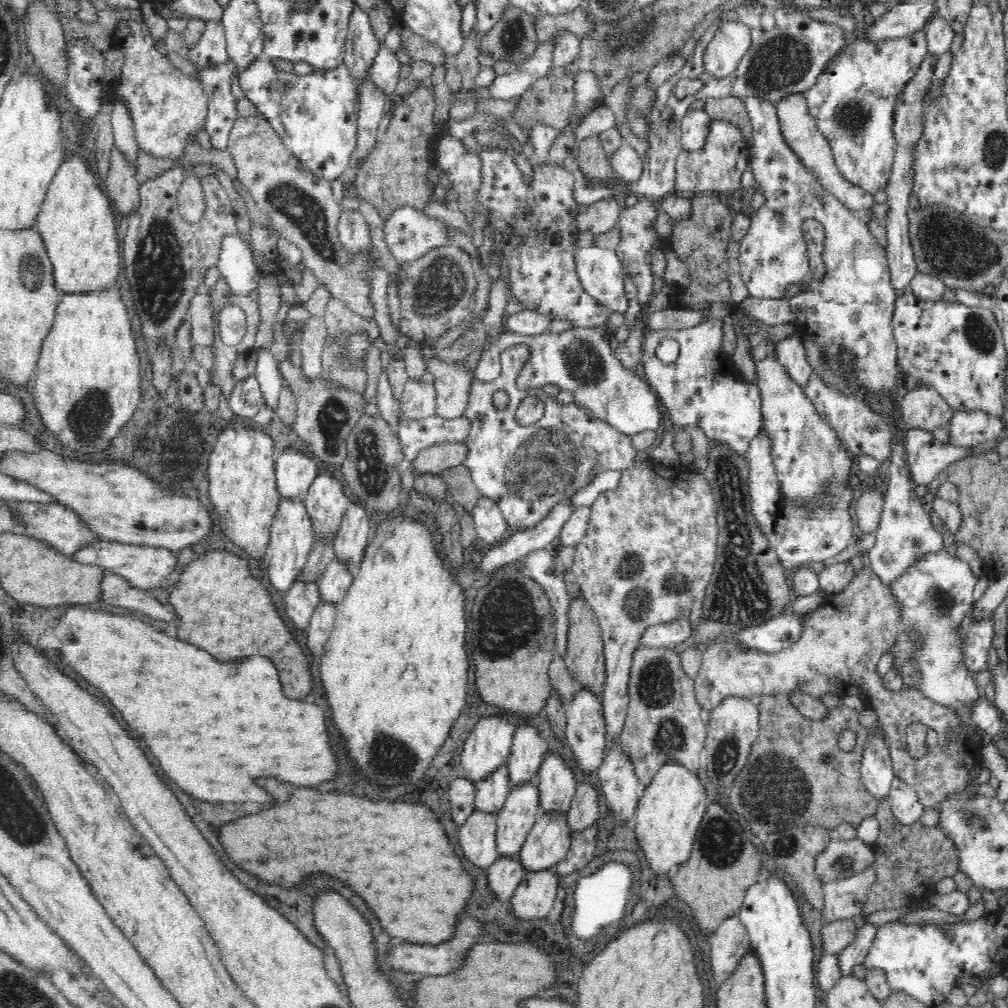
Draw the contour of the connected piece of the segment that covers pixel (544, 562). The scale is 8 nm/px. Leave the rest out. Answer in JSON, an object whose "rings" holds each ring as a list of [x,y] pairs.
{"rings":[[[545,548],[530,553],[523,561],[526,572],[522,574],[534,580],[544,590],[552,606],[556,627],[554,653],[564,658],[568,648],[570,604],[572,604],[572,597],[566,591],[564,578],[554,569],[552,555]]]}

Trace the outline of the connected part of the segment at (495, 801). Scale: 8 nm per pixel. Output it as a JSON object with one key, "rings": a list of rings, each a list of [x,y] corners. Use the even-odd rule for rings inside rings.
{"rings":[[[504,763],[490,776],[475,784],[474,811],[498,814],[511,789],[506,777],[506,763]]]}

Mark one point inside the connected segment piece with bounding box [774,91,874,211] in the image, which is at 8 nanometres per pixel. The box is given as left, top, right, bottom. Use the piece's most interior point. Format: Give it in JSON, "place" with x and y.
{"place":[800,131]}

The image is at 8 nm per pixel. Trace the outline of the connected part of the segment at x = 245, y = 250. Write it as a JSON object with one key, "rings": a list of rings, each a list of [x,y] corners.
{"rings":[[[226,238],[217,262],[221,280],[226,281],[232,295],[250,296],[257,290],[259,276],[252,261],[251,248],[238,238]]]}

